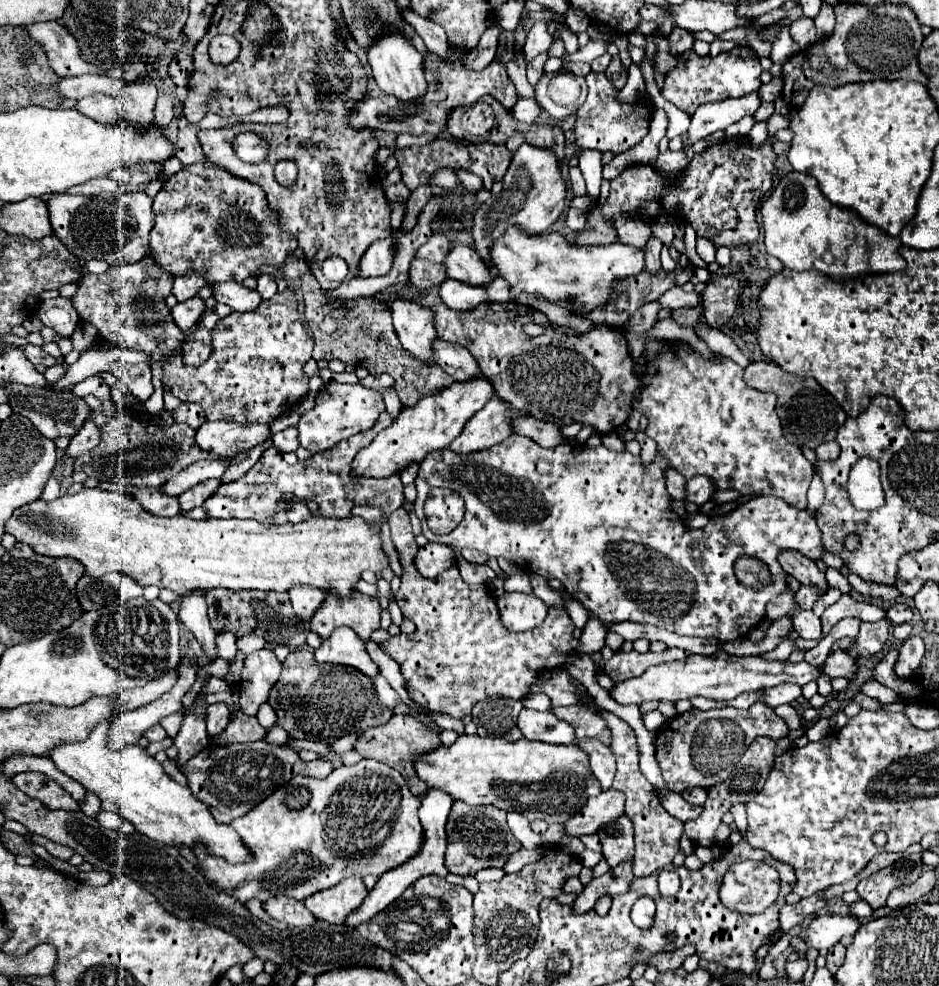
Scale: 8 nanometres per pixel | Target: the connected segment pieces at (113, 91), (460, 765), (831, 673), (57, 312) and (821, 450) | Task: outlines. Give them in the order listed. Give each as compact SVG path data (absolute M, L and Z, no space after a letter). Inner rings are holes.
M82 75L82 77L68 77L60 79L58 91L68 99L82 99L90 93L106 93L110 97L118 97L122 89L126 89L126 79L112 79L112 77L100 77L100 75Z
M460 735L458 741L450 747L438 747L436 751L420 757L416 761L418 777L428 783L430 787L438 787L450 793L454 799L460 799L468 805L496 805L504 811L518 811L526 819L542 819L548 825L564 823L574 813L578 813L578 801L586 801L592 795L598 795L602 789L598 779L590 771L590 763L586 753L578 751L576 743L570 745L550 745L542 741L520 739L508 743L506 739L492 739L492 737L478 737L478 735Z
M836 649L832 655L828 655L828 659L822 665L822 673L826 677L830 677L830 679L834 679L834 677L846 677L848 681L852 681L856 677L858 669L860 669L858 659L850 657L842 649Z
M64 297L40 301L36 315L46 327L52 327L62 337L70 337L80 321L78 313L74 311L72 299L64 299Z
M832 441L824 442L815 448L816 457L822 459L822 461L834 461L834 459L838 459L840 451L838 443Z

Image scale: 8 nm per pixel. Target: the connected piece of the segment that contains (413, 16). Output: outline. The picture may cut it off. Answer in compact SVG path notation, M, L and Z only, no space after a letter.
M400 7L400 17L424 39L430 53L436 53L442 59L450 59L452 51L450 51L446 33L438 23L426 21L424 17L418 17L418 13L414 13L410 7Z

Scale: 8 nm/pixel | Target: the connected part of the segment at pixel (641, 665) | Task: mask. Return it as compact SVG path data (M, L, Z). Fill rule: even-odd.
M666 649L664 653L636 653L632 651L614 651L612 659L606 661L606 675L618 683L618 681L626 681L634 675L642 675L650 665L656 663L666 663L666 661L678 661L678 659L686 659L688 651L682 649Z

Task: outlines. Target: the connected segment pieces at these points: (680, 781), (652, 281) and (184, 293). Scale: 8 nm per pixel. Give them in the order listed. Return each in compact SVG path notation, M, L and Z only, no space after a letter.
M756 703L746 711L738 711L732 707L712 711L692 709L666 721L660 727L660 731L656 733L656 759L670 791L682 793L694 787L710 789L730 777L734 765L740 761L740 757L756 737L770 737L778 741L786 735L788 725L784 723L784 719L780 719L774 709L764 703Z
M692 265L678 267L672 273L660 271L656 275L650 275L648 271L642 271L636 277L622 279L616 283L612 299L604 307L592 311L586 319L594 323L622 327L628 321L626 317L634 315L636 309L640 309L650 301L656 301L672 285L684 285L686 281L690 281L690 277L692 277Z
M190 271L184 277L174 279L172 295L178 299L178 303L182 303L182 301L188 301L190 297L196 297L200 287L204 287L204 285L206 285L206 281L202 281L202 275Z

